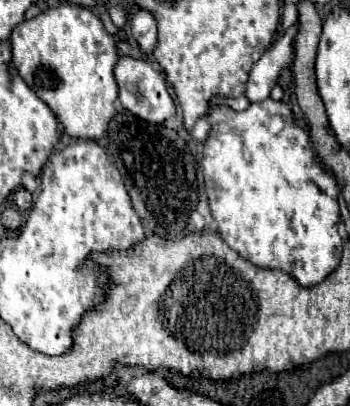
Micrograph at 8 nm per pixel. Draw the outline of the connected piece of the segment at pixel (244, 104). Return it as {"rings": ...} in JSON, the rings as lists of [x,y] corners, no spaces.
{"rings":[[[240,96],[240,98],[214,98],[214,100],[210,100],[210,104],[226,104],[232,110],[246,110],[250,106],[250,100],[246,96]]]}

